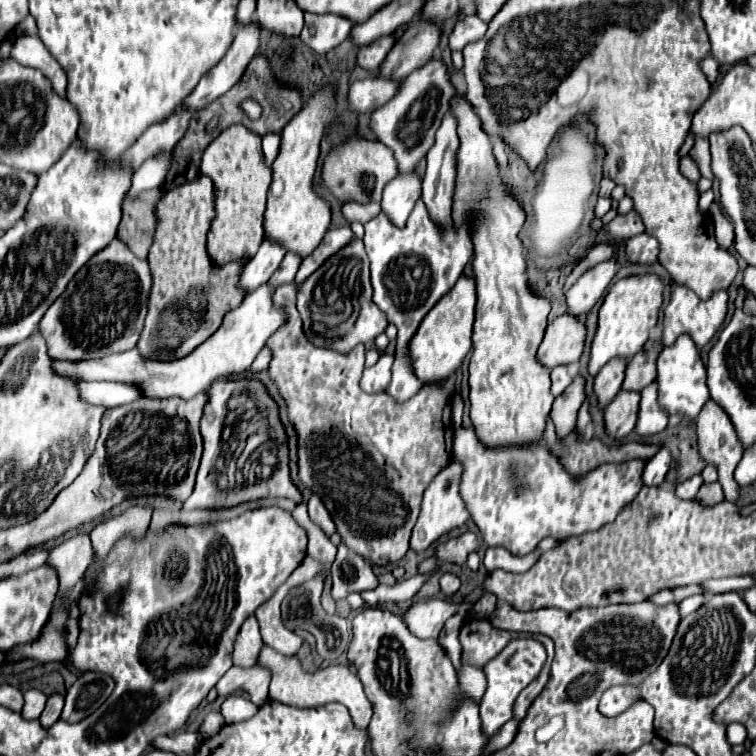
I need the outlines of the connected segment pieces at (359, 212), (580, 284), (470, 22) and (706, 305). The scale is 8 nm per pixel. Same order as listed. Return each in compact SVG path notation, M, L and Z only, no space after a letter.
M345 202L343 204L343 216L347 218L347 222L369 222L373 216L377 216L381 212L379 202L369 202L369 204L361 204L361 202Z
M609 258L605 262L595 264L589 268L569 290L567 290L567 304L569 314L577 318L585 318L585 314L595 306L595 302L603 296L609 282L619 270L617 258Z
M467 16L457 22L455 30L449 36L451 50L463 50L469 42L479 40L487 30L487 24L479 16Z
M675 286L673 296L669 306L665 308L665 318L663 318L663 344L665 346L673 346L675 340L681 334L689 334L691 340L697 344L697 348L703 348L721 328L721 324L725 322L727 316L727 302L729 296L725 290L715 292L709 300L701 300L695 296L695 292L687 290L685 286Z

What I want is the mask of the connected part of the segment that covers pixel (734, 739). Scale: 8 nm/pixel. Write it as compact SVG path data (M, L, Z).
M729 724L727 726L727 738L729 738L729 744L743 744L745 738L747 738L747 730L743 724Z

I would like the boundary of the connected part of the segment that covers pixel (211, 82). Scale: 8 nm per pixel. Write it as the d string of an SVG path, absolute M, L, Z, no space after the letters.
M253 22L247 26L239 26L229 52L199 80L197 88L191 92L191 96L185 98L183 104L191 110L199 110L231 90L243 76L251 58L257 54L257 48L259 24Z

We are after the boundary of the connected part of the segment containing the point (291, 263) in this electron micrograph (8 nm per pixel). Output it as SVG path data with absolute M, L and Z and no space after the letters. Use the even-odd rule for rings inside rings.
M285 254L285 260L281 262L279 270L273 274L273 278L269 280L269 284L275 284L275 286L281 286L281 284L289 284L295 280L295 274L301 266L301 260L297 260L297 256L291 254Z

